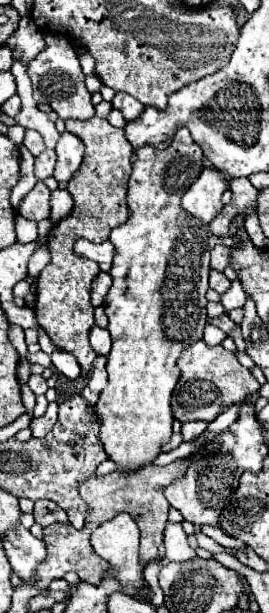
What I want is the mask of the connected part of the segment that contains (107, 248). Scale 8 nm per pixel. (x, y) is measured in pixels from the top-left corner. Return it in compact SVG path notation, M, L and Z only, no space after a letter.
M80 239L76 243L76 253L82 255L82 257L88 257L92 261L96 261L100 265L102 271L110 271L112 266L112 243L108 240L106 243L100 243L100 245L94 245L94 243L88 243L84 239Z

